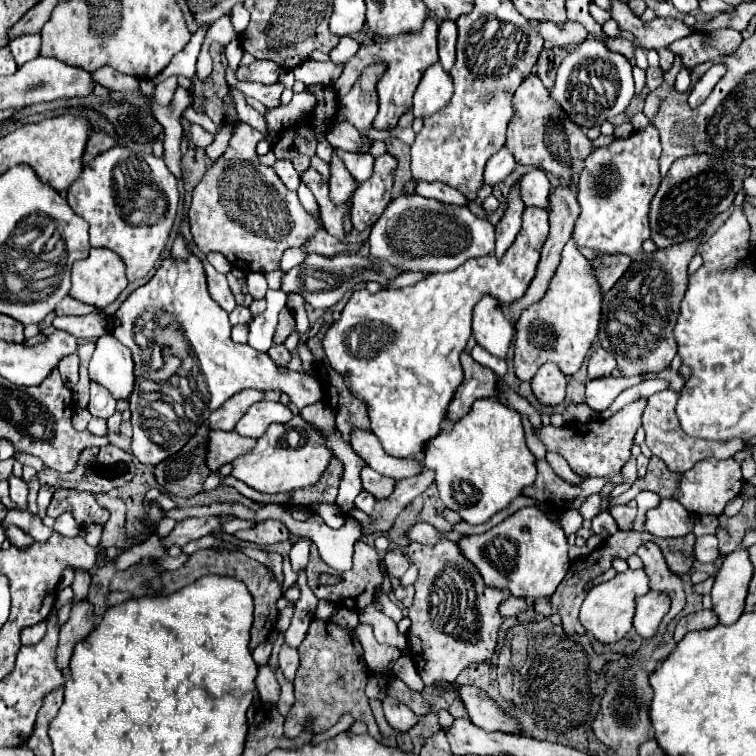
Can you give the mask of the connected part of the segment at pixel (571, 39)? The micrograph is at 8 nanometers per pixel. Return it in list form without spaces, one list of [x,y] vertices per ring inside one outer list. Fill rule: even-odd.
[[[540,22],[538,32],[544,38],[544,48],[556,48],[556,46],[578,46],[588,38],[588,32],[582,24],[566,22],[564,26],[554,22]]]

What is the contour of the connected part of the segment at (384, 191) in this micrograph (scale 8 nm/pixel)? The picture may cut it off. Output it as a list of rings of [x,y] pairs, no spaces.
[[[382,154],[374,162],[374,174],[358,186],[352,196],[352,224],[354,230],[364,230],[376,222],[382,210],[388,206],[394,172],[398,160],[392,154]]]

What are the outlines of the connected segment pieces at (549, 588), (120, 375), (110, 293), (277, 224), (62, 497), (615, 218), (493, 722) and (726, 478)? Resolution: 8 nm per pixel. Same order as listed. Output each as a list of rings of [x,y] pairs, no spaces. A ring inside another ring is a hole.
[[[522,508],[484,534],[460,538],[456,546],[476,566],[486,586],[508,590],[512,596],[522,598],[554,594],[570,568],[564,530],[538,508]],[[522,528],[528,528],[528,532]]]
[[[112,334],[96,340],[96,350],[90,360],[90,378],[112,392],[114,398],[128,398],[134,388],[132,354]]]
[[[92,248],[86,260],[72,266],[70,296],[96,308],[112,304],[126,286],[124,260],[108,248]]]
[[[238,122],[226,154],[212,164],[194,188],[188,220],[194,244],[202,254],[220,252],[244,272],[272,272],[280,268],[284,250],[302,246],[302,242],[324,228],[324,222],[304,212],[296,192],[290,192],[272,168],[256,162],[256,144],[250,144],[248,138],[264,136],[252,126]]]
[[[58,488],[48,506],[48,516],[58,518],[66,510],[74,514],[82,528],[88,524],[106,524],[106,520],[110,518],[110,512],[96,502],[96,496],[92,492]]]
[[[654,126],[636,130],[630,138],[616,138],[610,146],[596,148],[584,160],[584,170],[578,182],[578,204],[582,208],[576,228],[576,246],[588,246],[600,254],[642,254],[644,240],[650,238],[650,202],[662,182],[658,158],[662,146]]]
[[[438,680],[434,684],[434,688],[438,692],[444,692],[446,688],[454,690],[456,696],[460,696],[460,700],[464,702],[464,708],[470,716],[472,722],[476,722],[476,726],[484,728],[484,730],[502,730],[502,732],[512,732],[518,734],[520,726],[518,720],[512,716],[506,716],[496,702],[492,702],[486,692],[482,692],[476,686],[458,686],[456,682],[444,682]]]
[[[708,458],[708,460],[700,460],[694,468],[690,468],[688,472],[684,472],[682,480],[680,480],[680,494],[678,494],[678,502],[694,516],[720,516],[726,502],[730,498],[736,498],[740,488],[742,488],[742,470],[740,464],[736,464],[732,458],[726,460],[716,460],[716,458]]]

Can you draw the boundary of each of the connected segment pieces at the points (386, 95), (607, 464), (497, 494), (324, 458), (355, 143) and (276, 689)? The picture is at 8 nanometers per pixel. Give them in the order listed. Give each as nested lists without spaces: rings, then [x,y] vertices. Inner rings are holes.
[[[426,20],[420,34],[406,34],[406,36],[396,36],[396,38],[376,38],[376,40],[362,44],[358,54],[348,64],[344,64],[342,74],[333,85],[338,98],[351,90],[365,67],[372,66],[372,64],[384,64],[386,70],[384,70],[382,78],[378,80],[380,110],[374,120],[374,128],[384,128],[384,130],[394,128],[398,124],[398,118],[412,108],[412,94],[414,94],[422,74],[426,72],[426,68],[430,68],[432,64],[438,62],[438,42],[436,42],[438,28],[440,28],[440,22]]]
[[[636,400],[626,404],[614,416],[602,422],[592,422],[592,426],[582,424],[566,424],[566,426],[540,426],[534,430],[534,436],[546,446],[548,452],[556,452],[566,458],[570,468],[580,476],[616,476],[620,468],[630,460],[630,448],[634,444],[634,434],[640,428],[640,416],[644,412],[646,400]]]
[[[496,400],[474,402],[472,410],[450,432],[432,438],[424,462],[426,468],[436,470],[442,502],[468,524],[488,522],[536,480],[536,458],[528,450],[522,418],[514,408]]]
[[[296,414],[290,422],[286,424],[272,424],[268,428],[268,432],[258,440],[256,448],[250,454],[244,454],[240,458],[236,458],[232,476],[246,482],[248,486],[266,492],[266,494],[276,494],[276,492],[292,492],[296,488],[308,488],[314,486],[320,476],[324,474],[324,470],[328,468],[328,462],[334,458],[334,452],[326,446],[324,436],[310,424],[306,422],[300,414]],[[298,428],[308,436],[308,442],[304,446],[298,448],[290,448],[286,444],[286,434],[288,430]]]
[[[347,121],[340,124],[334,122],[332,125],[329,132],[326,133],[327,141],[336,148],[359,153],[364,142],[359,131]]]
[[[258,666],[258,676],[256,676],[256,690],[262,700],[270,704],[278,704],[280,698],[280,684],[270,670],[270,666]]]

